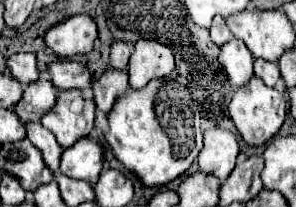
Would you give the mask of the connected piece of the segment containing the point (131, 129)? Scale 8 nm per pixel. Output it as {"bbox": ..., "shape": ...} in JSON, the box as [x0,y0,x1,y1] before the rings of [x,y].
{"bbox":[105,80,201,186],"shape":[[[151,80],[141,90],[129,88],[119,96],[107,114],[109,130],[105,132],[113,156],[127,170],[137,174],[145,186],[163,186],[181,176],[193,164],[201,148],[201,144],[195,144],[191,152],[175,152],[175,144],[171,144],[169,136],[159,128],[159,120],[155,120],[155,88],[159,88],[159,80]]]}

